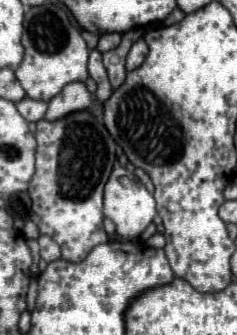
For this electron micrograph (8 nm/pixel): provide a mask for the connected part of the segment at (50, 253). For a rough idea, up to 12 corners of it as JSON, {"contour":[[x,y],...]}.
{"contour":[[40,236],[40,256],[46,262],[60,258],[60,248],[48,236]]}

